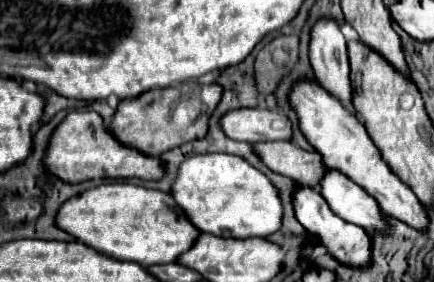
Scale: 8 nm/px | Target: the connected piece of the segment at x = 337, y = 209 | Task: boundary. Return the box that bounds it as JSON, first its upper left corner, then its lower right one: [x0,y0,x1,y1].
[319,170,381,230]

